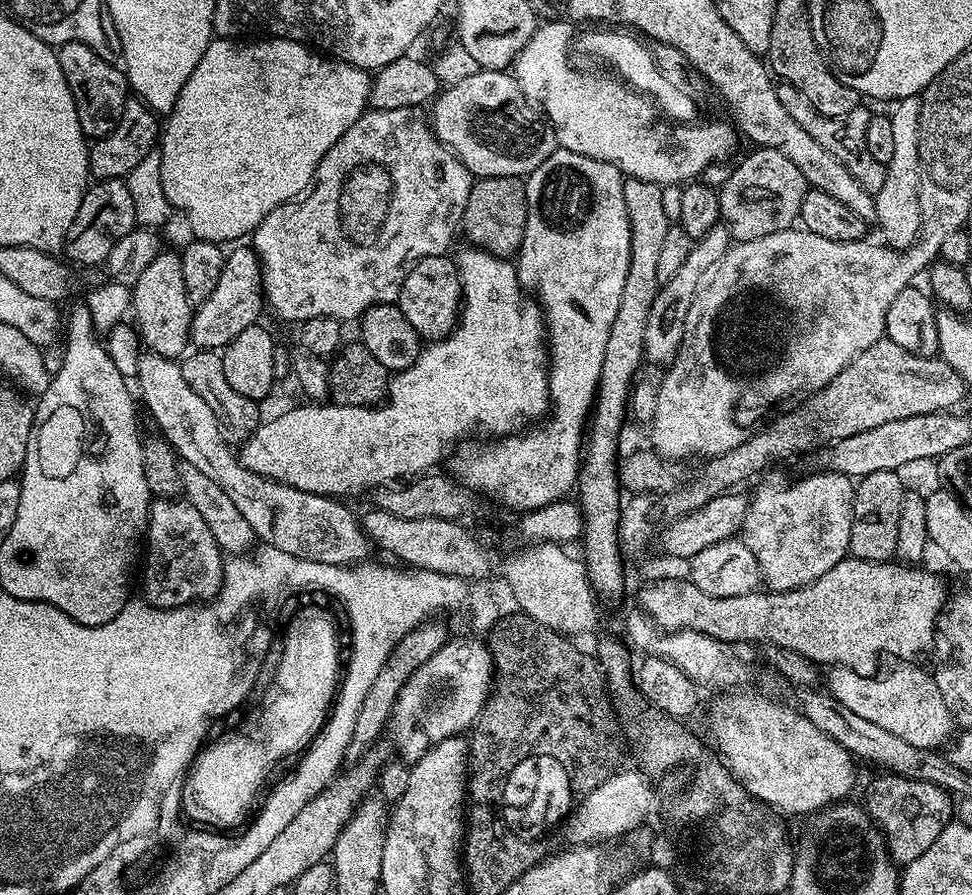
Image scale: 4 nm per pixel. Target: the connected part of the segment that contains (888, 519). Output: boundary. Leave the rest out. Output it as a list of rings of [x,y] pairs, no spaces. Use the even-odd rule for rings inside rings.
[[[878,470],[878,474],[866,474],[855,481],[852,494],[852,521],[850,522],[849,553],[855,559],[882,564],[896,556],[898,546],[898,514],[906,485],[900,481],[899,471]]]

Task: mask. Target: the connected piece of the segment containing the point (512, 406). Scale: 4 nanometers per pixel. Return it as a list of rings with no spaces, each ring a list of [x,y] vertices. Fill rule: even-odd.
[[[464,246],[460,253],[454,256],[456,267],[460,269],[460,285],[464,288],[462,297],[462,307],[456,322],[449,336],[443,340],[431,341],[427,346],[421,347],[418,358],[414,366],[406,370],[395,373],[388,381],[388,394],[386,402],[381,402],[373,407],[366,406],[346,406],[345,404],[334,404],[331,402],[305,403],[305,408],[292,408],[289,412],[284,412],[281,416],[276,416],[273,420],[265,419],[254,430],[254,434],[249,440],[245,440],[238,448],[238,459],[241,464],[246,465],[254,474],[265,476],[271,480],[277,480],[283,484],[294,486],[298,490],[306,490],[310,494],[319,496],[331,496],[333,498],[348,498],[344,496],[356,496],[359,492],[367,493],[369,490],[381,486],[391,485],[393,482],[404,482],[409,478],[415,478],[427,473],[457,442],[471,437],[475,428],[480,430],[490,430],[492,434],[509,435],[512,431],[519,429],[526,420],[532,420],[538,416],[543,417],[549,411],[550,401],[548,398],[548,345],[546,343],[546,325],[544,323],[544,313],[540,311],[539,304],[535,299],[526,297],[525,289],[520,287],[520,279],[516,273],[516,265],[511,259],[495,256],[489,252],[483,252],[480,248]]]

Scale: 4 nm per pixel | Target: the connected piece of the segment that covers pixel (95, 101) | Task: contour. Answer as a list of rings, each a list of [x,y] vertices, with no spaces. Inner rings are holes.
[[[82,42],[59,45],[56,57],[58,66],[62,66],[62,74],[66,74],[85,137],[93,141],[103,140],[118,126],[120,115],[124,113],[126,102],[130,99],[127,75],[116,64],[106,62],[102,54],[90,50],[90,46]]]

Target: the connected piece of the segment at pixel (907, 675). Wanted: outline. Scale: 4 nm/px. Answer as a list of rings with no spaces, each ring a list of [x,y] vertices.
[[[908,662],[896,667],[900,668],[885,676],[863,676],[863,671],[854,668],[833,667],[826,691],[852,713],[890,730],[911,746],[936,750],[941,747],[939,744],[947,745],[954,732],[954,721],[948,709],[948,698],[938,690],[935,675],[927,676]]]

